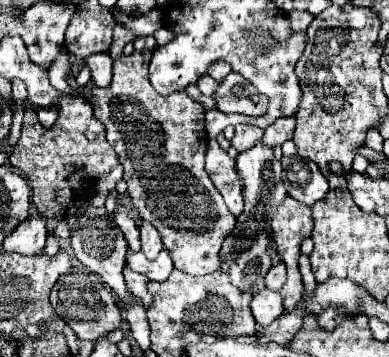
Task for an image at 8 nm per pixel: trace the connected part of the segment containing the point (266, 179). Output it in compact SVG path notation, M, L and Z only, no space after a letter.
M252 147L248 153L240 153L236 159L236 169L242 181L242 195L244 195L244 211L236 217L234 231L224 239L220 249L220 271L226 273L234 287L240 291L250 293L252 297L258 295L266 283L266 273L272 267L272 241L270 241L270 217L274 215L276 207L288 197L288 191L282 181L282 165L276 161L272 149L268 147Z

